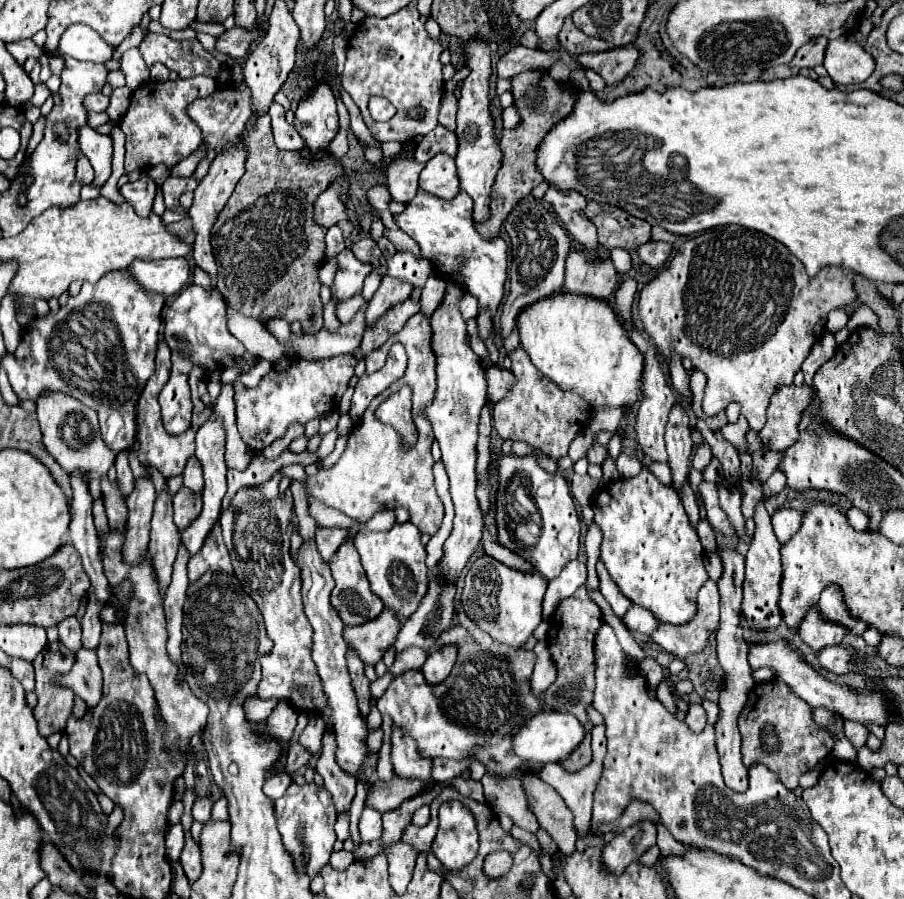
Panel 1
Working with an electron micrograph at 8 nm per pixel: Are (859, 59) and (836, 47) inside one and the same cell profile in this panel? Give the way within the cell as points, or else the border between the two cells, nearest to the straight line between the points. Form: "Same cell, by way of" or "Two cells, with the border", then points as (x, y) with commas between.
Same cell, by way of (848, 52)

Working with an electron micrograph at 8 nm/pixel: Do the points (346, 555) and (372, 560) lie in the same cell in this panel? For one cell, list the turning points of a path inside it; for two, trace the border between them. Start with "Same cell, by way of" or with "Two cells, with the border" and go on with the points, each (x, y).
Two cells, with the border (352, 539), (353, 546), (355, 546), (359, 553), (361, 564), (370, 582), (370, 587), (376, 594), (376, 597), (379, 597), (386, 607)

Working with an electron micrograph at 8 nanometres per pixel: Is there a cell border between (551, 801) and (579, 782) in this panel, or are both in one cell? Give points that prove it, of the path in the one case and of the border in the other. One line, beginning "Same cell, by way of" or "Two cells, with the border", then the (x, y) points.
Two cells, with the border (538, 774), (543, 782), (552, 786), (564, 798), (567, 808), (573, 813), (578, 837)

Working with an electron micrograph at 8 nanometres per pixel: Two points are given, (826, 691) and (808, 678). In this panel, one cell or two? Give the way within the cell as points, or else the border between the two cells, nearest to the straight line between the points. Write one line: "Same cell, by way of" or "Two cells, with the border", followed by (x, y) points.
Same cell, by way of (818, 684)

